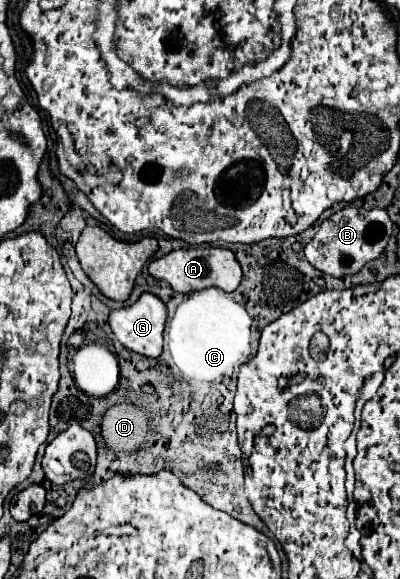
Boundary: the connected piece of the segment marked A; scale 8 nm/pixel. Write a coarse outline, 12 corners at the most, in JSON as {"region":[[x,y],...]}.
{"region":[[179,248],[149,264],[175,292],[233,292],[241,266],[227,248]]}

